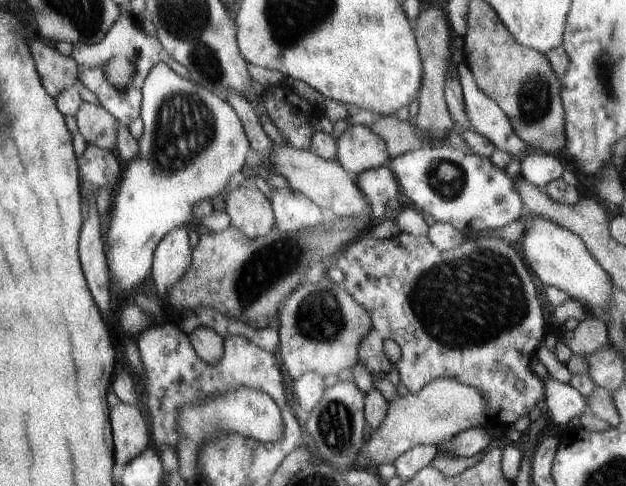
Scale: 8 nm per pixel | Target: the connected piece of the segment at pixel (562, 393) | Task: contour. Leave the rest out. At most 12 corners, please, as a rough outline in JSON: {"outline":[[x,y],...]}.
{"outline":[[544,379],[542,406],[557,436],[588,408],[586,398],[569,383]]}

